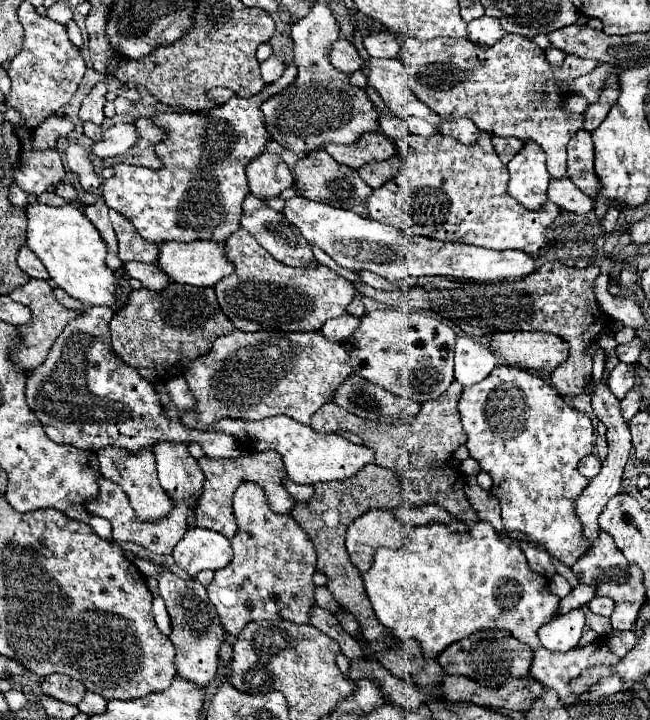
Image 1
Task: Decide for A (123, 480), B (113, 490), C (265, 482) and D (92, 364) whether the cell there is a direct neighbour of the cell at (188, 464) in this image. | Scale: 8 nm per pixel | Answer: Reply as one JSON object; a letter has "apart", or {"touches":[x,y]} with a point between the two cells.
{"A":{"touches":[158,478]},"B":{"touches":[183,500]},"C":{"touches":[203,481]},"D":{"touches":[169,442]}}

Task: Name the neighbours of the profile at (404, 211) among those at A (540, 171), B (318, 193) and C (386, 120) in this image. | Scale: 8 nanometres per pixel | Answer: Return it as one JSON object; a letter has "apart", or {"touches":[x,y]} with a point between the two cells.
{"A":{"touches":[515,198]},"B":{"touches":[367,203]},"C":{"touches":[401,137]}}

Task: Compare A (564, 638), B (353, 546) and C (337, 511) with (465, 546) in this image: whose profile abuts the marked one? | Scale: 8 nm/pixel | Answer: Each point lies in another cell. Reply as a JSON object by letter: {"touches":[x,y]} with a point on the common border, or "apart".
{"A":{"touches":[543,645]},"B":{"touches":[389,548]},"C":{"touches":[373,609]}}

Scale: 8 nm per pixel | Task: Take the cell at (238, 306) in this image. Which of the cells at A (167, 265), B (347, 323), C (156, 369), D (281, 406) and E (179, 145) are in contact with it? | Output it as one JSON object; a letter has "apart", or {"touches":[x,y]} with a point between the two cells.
{"A":{"touches":[230,261]},"B":{"touches":[332,318]},"C":{"touches":[222,310]},"D":{"touches":[276,331]},"E":{"touches":[231,234]}}

